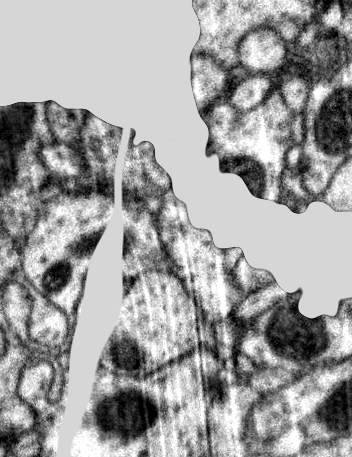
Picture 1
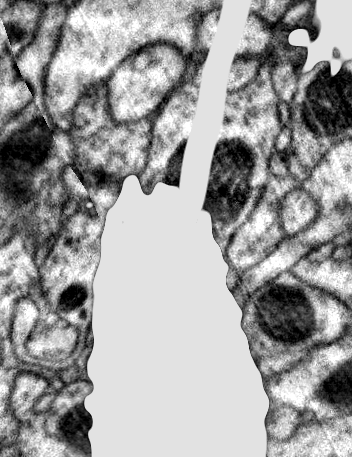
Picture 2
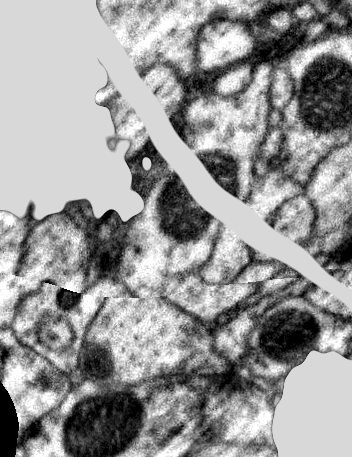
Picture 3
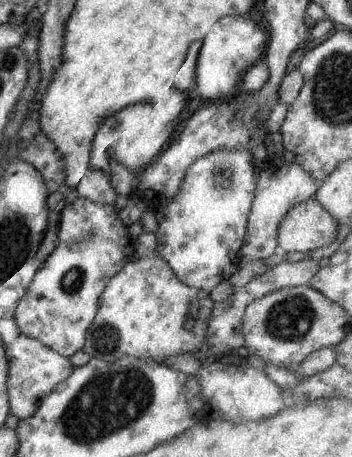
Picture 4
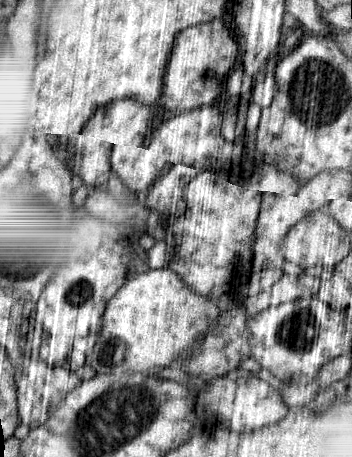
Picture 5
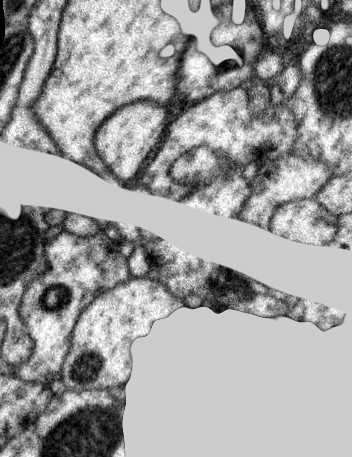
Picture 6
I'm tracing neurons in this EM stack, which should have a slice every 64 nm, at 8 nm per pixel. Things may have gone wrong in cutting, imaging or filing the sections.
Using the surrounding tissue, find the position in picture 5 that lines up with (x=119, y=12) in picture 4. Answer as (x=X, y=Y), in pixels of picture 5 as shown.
(x=111, y=0)

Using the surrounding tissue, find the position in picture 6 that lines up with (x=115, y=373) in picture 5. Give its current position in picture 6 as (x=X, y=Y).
(x=90, y=390)

